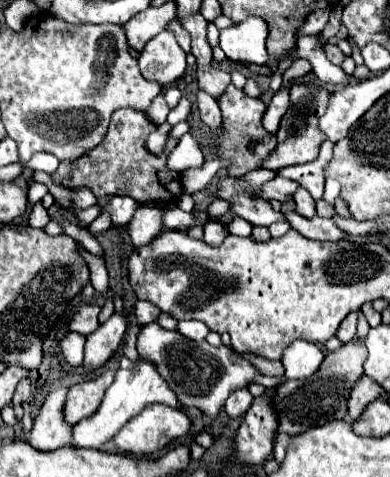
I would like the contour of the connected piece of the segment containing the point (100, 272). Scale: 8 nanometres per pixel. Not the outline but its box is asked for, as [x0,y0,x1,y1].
[79,245,109,295]

